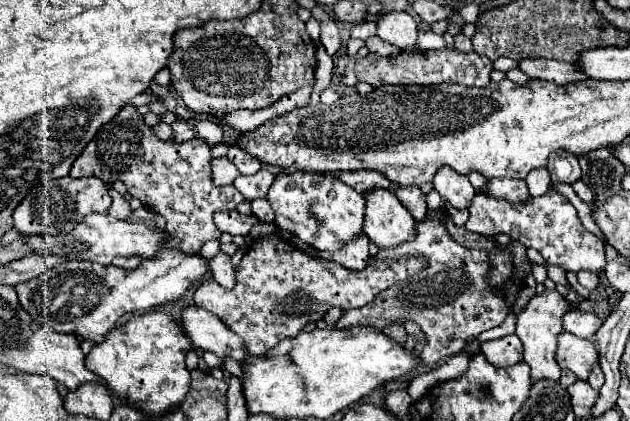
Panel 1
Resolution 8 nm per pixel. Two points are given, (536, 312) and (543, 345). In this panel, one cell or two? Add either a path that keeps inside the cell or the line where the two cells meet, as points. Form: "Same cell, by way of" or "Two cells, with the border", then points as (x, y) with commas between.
Same cell, by way of (540, 329)

